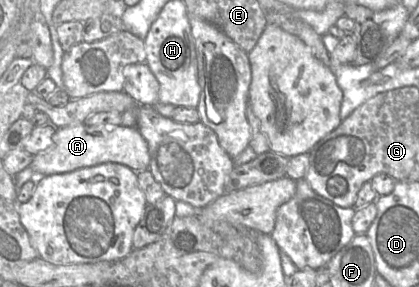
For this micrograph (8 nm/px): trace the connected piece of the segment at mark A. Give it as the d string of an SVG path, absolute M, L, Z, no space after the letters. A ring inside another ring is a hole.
M83 123L57 128L50 149L33 156L31 168L43 176L71 172L102 163L120 163L140 172L149 168L148 144L136 127L122 125L94 125Z

